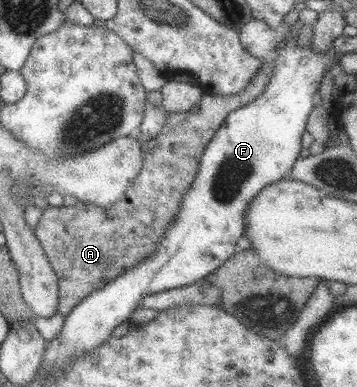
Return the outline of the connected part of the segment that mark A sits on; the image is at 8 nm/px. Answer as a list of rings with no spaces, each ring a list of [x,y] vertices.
[[[273,60],[262,61],[247,87],[235,95],[203,93],[198,112],[167,112],[159,133],[141,144],[143,165],[121,199],[112,206],[99,207],[77,201],[73,206],[47,206],[42,210],[33,235],[44,250],[58,284],[57,313],[67,316],[84,297],[138,265],[148,257],[165,228],[177,216],[181,198],[191,187],[200,167],[201,154],[230,111],[255,99],[273,74]]]

